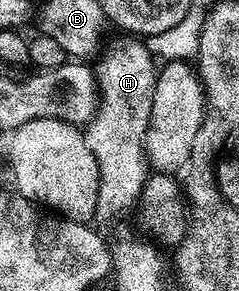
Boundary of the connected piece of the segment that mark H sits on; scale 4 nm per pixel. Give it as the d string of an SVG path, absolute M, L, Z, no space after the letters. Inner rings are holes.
M126 39L123 45L114 45L110 50L107 48L105 50L106 55L103 57L102 62L96 65L96 76L98 79L98 90L100 92L100 104L98 107L98 114L94 117L92 122L92 130L94 129L94 137L92 133L92 148L94 154L96 155L96 161L100 167L100 195L96 195L96 211L98 212L97 220L110 221L113 217L118 217L121 213L126 213L129 211L133 205L137 206L139 204L142 193L146 189L146 178L150 176L152 172L152 166L148 160L148 154L146 152L146 135L150 131L150 116L152 115L152 95L154 94L154 79L156 76L156 58L154 54L150 53L145 44L138 39Z

